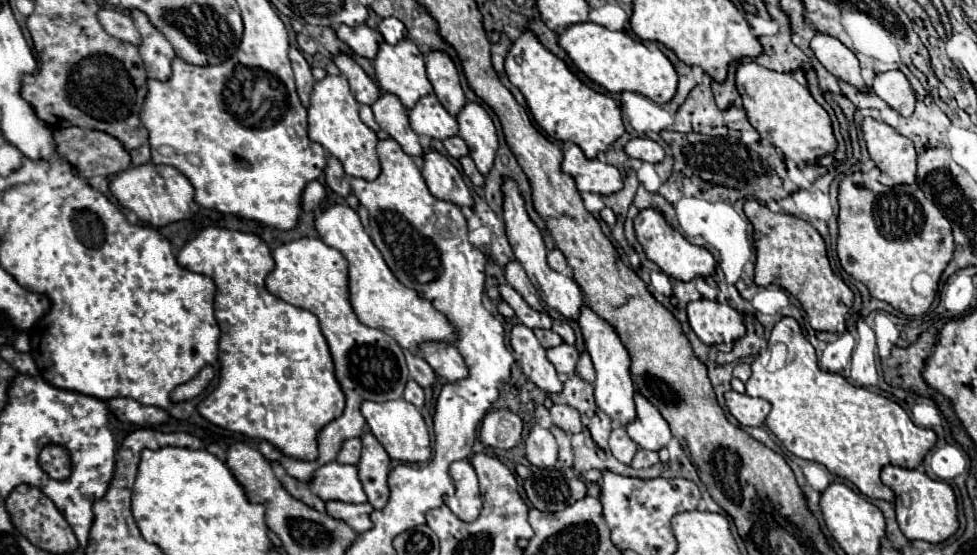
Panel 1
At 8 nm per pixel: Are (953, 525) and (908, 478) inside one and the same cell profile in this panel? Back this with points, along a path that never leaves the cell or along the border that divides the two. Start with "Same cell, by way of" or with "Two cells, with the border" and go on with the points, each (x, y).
Same cell, by way of (936, 490), (924, 479)

